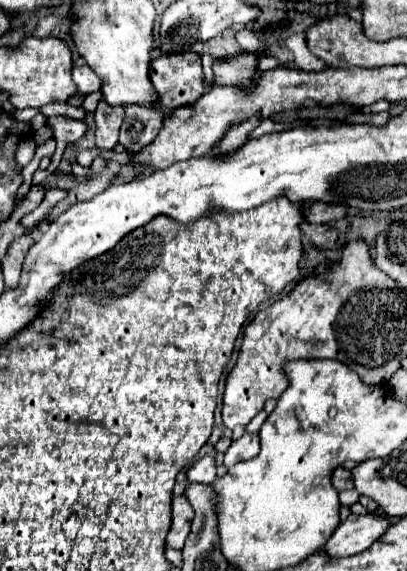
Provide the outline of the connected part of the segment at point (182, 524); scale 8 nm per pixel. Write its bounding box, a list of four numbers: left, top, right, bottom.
[166,496,194,550]

